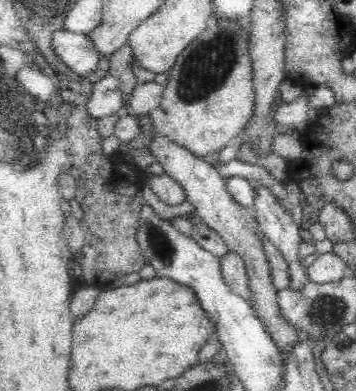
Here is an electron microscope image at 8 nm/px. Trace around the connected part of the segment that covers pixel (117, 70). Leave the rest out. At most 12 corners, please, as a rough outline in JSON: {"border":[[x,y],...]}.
{"border":[[126,43],[108,56],[109,74],[118,81],[127,109],[138,82],[132,72],[132,50]]}

